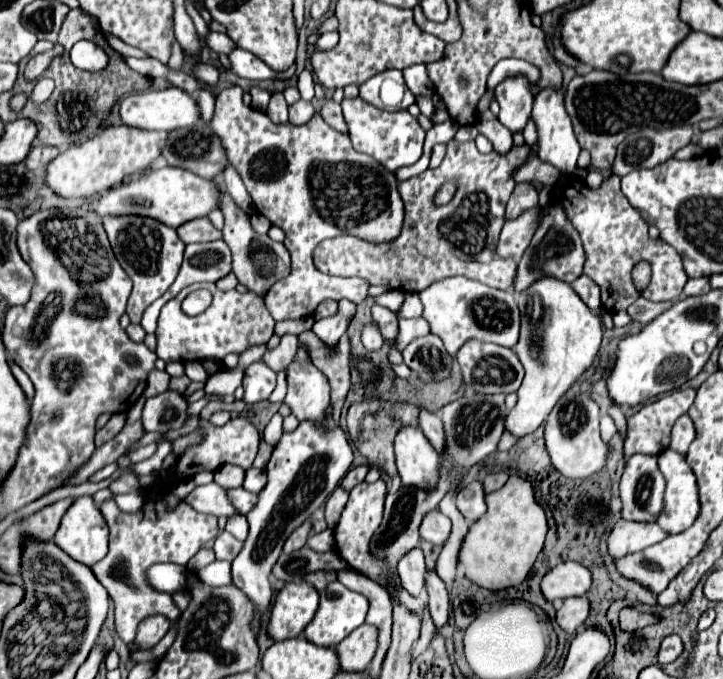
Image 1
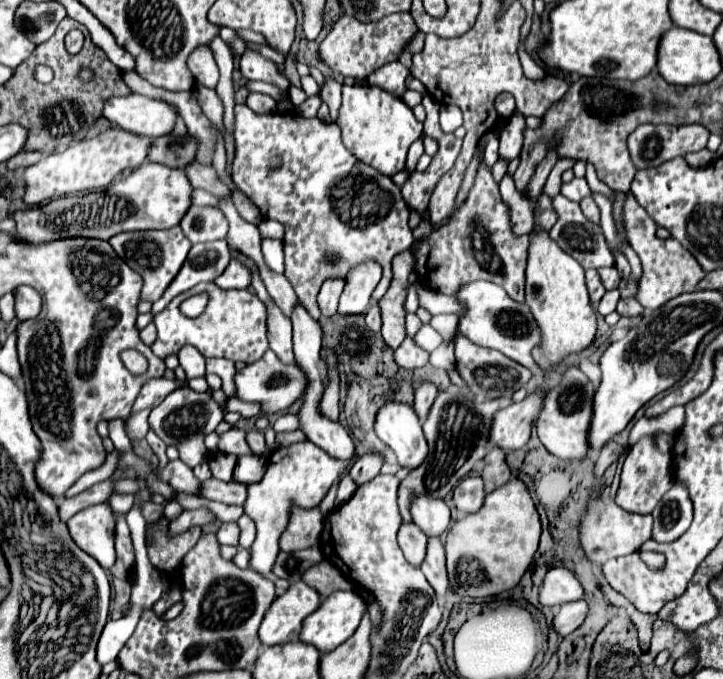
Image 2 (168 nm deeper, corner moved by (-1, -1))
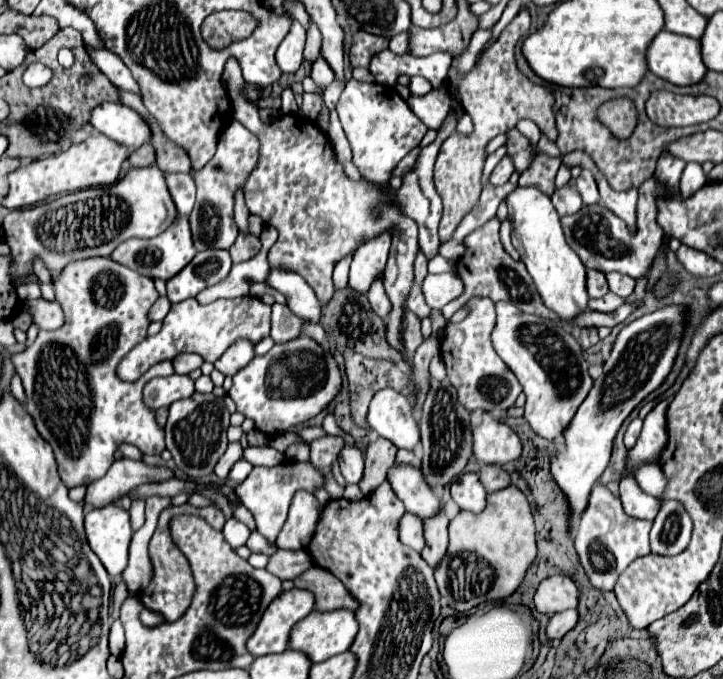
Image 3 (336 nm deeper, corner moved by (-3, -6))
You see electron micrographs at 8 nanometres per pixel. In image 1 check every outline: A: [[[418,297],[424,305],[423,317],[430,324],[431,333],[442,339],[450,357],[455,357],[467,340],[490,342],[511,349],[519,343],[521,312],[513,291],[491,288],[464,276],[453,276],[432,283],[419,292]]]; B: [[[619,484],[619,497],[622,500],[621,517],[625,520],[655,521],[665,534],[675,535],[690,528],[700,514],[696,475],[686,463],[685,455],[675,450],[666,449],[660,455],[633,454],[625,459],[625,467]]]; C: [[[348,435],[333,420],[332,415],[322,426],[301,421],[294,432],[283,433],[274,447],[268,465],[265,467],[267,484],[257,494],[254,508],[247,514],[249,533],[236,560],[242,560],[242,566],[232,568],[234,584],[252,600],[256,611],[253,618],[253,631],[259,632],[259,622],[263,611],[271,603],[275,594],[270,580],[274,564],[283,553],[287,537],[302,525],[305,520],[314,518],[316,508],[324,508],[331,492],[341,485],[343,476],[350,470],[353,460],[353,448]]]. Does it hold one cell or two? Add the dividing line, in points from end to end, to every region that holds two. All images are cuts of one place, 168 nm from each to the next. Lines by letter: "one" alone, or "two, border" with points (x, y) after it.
A: one
B: two, border (658, 455), (657, 464), (665, 481), (665, 488), (663, 490), (663, 505), (655, 521)
C: one

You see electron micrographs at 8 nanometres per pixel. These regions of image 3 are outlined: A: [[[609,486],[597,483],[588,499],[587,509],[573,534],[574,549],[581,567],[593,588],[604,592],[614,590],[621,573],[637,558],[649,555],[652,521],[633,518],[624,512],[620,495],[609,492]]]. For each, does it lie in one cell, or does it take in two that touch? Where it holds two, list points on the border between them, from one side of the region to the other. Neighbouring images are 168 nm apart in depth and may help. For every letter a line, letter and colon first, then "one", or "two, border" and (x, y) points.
A: one

